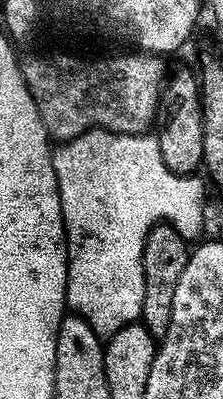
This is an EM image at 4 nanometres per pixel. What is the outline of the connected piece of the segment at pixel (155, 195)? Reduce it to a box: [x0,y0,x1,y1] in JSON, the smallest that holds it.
[51,129,205,339]

